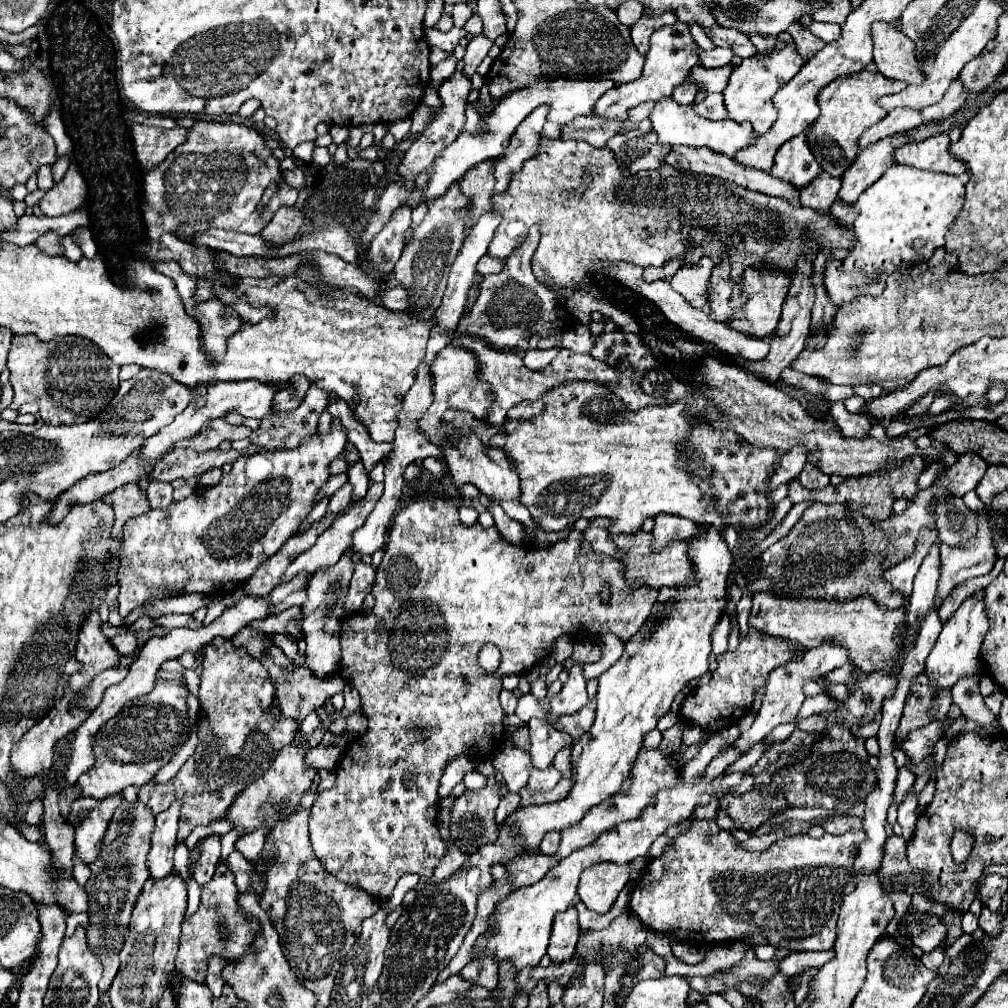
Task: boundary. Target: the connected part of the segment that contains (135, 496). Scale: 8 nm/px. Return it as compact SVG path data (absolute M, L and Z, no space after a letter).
M128 484L112 494L106 494L102 498L104 504L110 504L112 510L114 510L114 526L110 530L110 534L114 538L120 538L120 532L122 532L122 526L128 518L132 516L138 516L138 514L144 514L150 510L150 504L148 504L148 498L140 492L138 484Z

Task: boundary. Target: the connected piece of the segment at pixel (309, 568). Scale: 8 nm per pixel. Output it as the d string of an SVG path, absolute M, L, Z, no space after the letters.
M370 484L368 494L366 494L354 508L350 508L344 516L336 518L336 520L332 522L332 526L328 526L328 528L318 536L318 540L316 540L314 546L312 546L308 552L302 552L302 554L292 562L292 568L288 568L288 572L284 574L284 580L290 580L292 576L296 576L296 574L300 574L300 572L308 572L308 574L312 576L316 570L336 564L338 558L350 548L350 544L352 544L352 532L356 532L356 528L360 528L360 524L364 524L364 520L368 518L368 512L372 512L374 504L380 500L382 488L384 488L382 484Z

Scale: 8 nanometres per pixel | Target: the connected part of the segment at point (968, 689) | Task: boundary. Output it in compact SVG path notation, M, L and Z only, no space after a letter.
M960 678L954 686L954 702L960 706L962 714L968 720L976 720L980 724L990 724L996 716L984 704L984 696L980 694L980 680L976 678Z

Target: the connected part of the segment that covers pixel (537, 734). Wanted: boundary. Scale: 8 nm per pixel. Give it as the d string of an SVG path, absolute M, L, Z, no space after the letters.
M532 718L528 722L530 728L530 738L532 738L532 746L530 746L530 754L532 754L532 764L536 768L546 768L552 764L554 754L564 748L570 746L574 742L574 738L568 732L560 732L554 730L546 720L542 718Z

